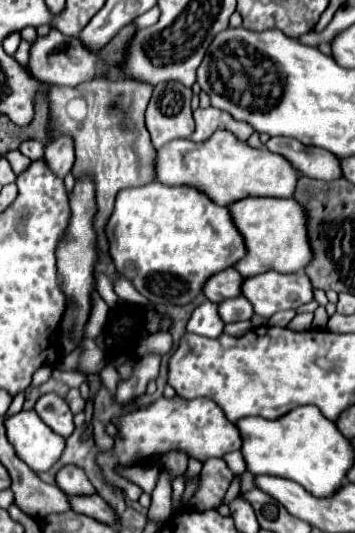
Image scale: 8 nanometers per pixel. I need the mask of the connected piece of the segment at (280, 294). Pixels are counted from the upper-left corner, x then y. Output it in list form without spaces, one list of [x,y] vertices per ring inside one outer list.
[[[269,270],[243,282],[243,296],[253,304],[255,314],[271,318],[281,310],[295,310],[313,300],[313,284],[305,272],[281,274]]]

